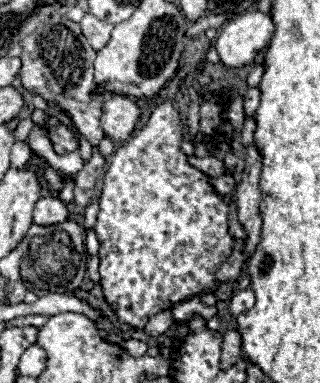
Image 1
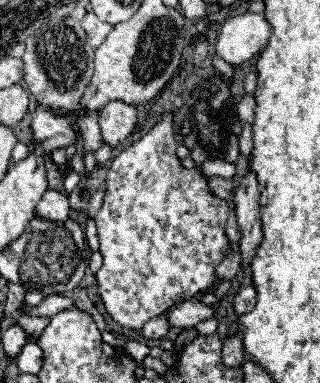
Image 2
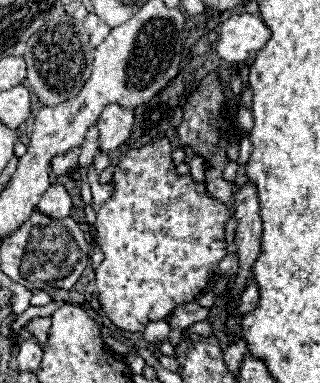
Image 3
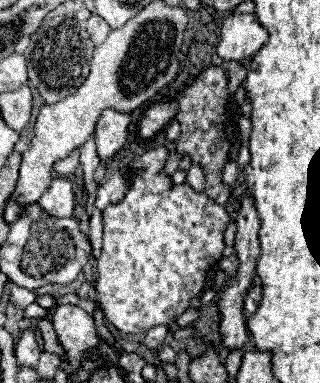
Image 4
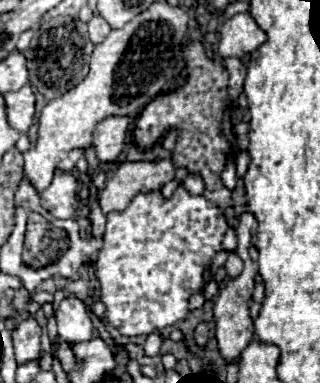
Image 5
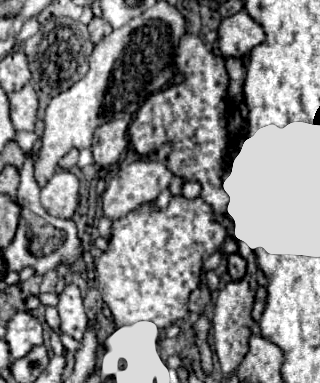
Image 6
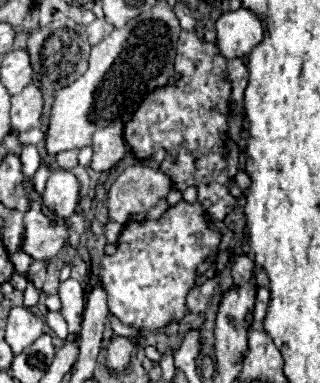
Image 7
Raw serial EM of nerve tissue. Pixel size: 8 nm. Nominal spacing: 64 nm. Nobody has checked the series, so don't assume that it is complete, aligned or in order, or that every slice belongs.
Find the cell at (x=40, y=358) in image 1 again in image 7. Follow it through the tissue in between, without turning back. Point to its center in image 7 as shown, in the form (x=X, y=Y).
(x=25, y=327)

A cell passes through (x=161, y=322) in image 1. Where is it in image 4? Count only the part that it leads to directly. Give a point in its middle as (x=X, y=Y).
(x=155, y=339)

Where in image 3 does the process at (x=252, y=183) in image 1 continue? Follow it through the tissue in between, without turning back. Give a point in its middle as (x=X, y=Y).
(x=247, y=205)

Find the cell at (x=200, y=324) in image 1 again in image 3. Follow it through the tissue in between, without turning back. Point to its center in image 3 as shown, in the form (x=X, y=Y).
(x=207, y=378)

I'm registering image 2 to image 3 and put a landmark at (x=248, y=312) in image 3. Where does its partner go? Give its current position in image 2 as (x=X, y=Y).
(x=248, y=312)

